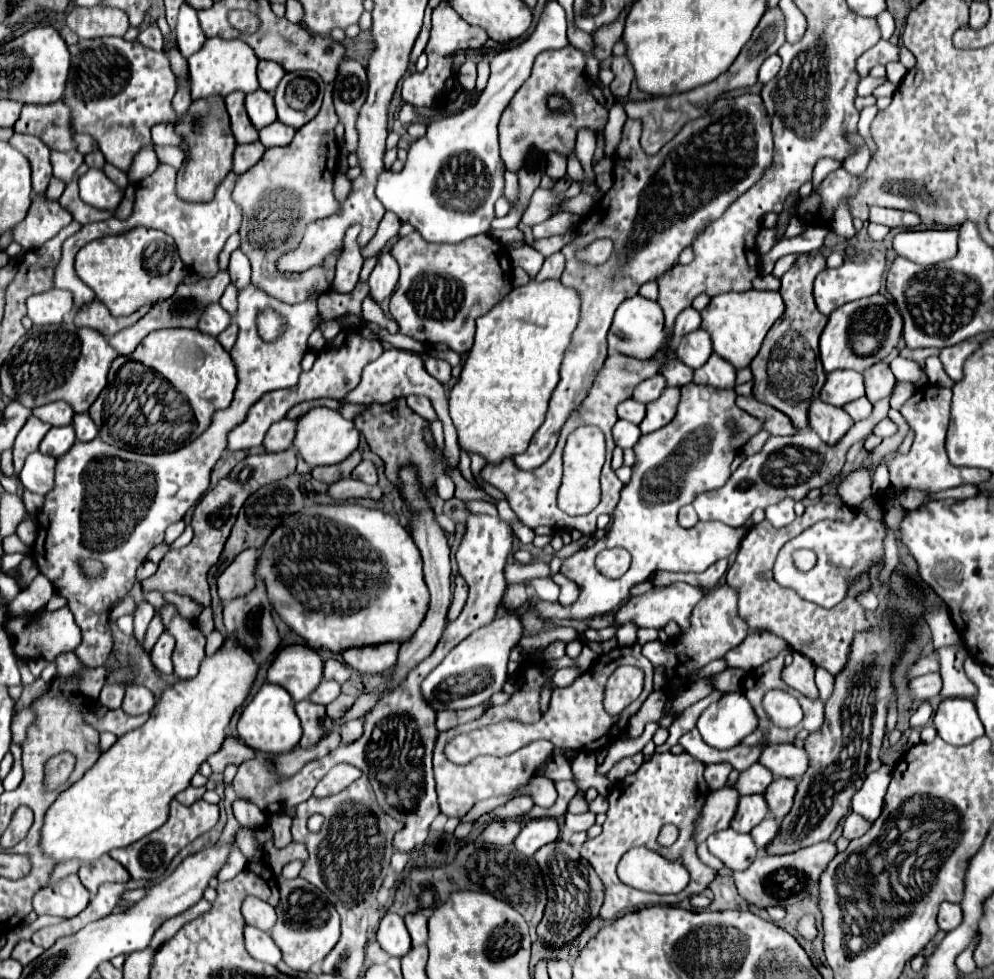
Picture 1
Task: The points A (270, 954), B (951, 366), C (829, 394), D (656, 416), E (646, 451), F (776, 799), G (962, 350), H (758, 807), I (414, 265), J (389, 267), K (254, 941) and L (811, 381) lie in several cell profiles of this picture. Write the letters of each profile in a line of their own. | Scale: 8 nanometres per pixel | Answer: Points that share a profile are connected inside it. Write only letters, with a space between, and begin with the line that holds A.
A K
B G
C
D
E
F
H
I
J
L

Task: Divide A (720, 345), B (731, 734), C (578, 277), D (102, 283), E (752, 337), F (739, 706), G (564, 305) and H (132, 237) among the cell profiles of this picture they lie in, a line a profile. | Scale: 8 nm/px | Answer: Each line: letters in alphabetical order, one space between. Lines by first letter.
A E
B F
C
D H
G

